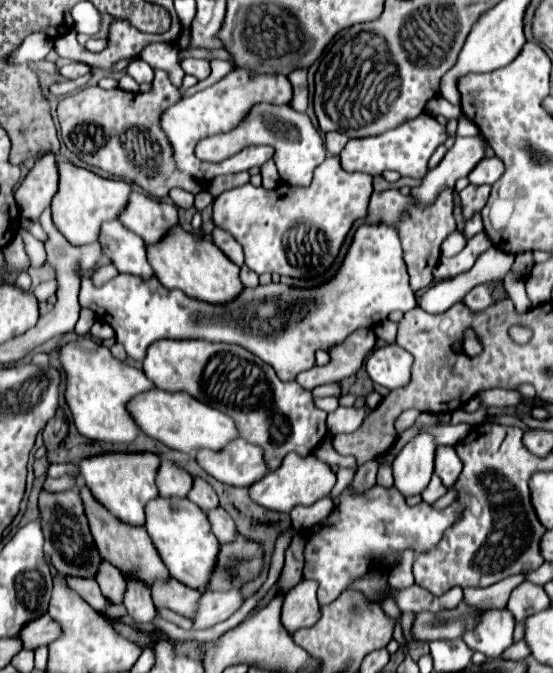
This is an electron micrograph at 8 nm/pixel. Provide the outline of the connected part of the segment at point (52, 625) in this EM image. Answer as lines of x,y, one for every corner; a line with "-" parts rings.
44,614
22,628
20,640
24,642
24,648
36,650
40,646
52,644
60,634
62,634
62,626
56,620
52,620
48,614

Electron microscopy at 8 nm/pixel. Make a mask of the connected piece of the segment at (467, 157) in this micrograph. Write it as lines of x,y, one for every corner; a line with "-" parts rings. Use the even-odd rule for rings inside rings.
484,136
456,138
454,146
446,152
442,162
436,168
428,170
420,186
410,190
412,200
418,200
418,204
434,204
434,200
444,188
454,188
456,180
468,176
474,164
484,158
486,144
488,142

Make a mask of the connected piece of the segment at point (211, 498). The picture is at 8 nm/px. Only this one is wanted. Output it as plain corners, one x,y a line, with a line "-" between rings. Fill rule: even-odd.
200,476
194,478
194,486
192,490
188,492
188,500
192,500
194,504
198,504
202,510
210,510
210,508
216,508
218,506
218,496
216,492
212,490
212,486
202,480

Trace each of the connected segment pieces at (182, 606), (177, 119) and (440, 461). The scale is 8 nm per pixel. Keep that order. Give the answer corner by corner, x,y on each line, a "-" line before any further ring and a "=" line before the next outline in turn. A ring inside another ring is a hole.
174,578
166,580
166,584
154,584
152,588
152,600
156,608
166,606
188,618
194,614
194,604
198,598
200,598
198,590
184,586
=
238,68
232,70
228,76
224,76
220,82
212,84
210,88
196,92
190,98
180,98
178,104
170,106
162,114
162,128
164,128
168,140
174,148
176,168
182,170
182,172
188,172
196,180
208,184
218,174
234,174
234,172
248,170
252,166
262,166
266,160
272,160
274,150
268,148
268,146
248,146
242,152
234,154
232,158
224,160
222,164
210,164
210,162
198,160
196,154
194,154
194,148
202,138
222,134
222,132
230,132
232,128
236,128
254,104
258,104
258,102
288,104
290,100
292,100
292,86
290,86
286,76
282,76
282,74
262,74
262,76
250,78
248,70
238,70
=
438,446
438,452
434,456
434,474
440,476
442,484
448,488
456,482
456,478
462,472
462,462
452,446

